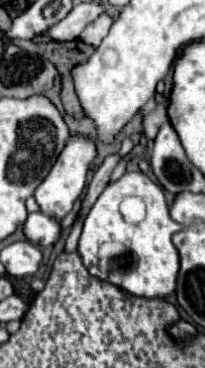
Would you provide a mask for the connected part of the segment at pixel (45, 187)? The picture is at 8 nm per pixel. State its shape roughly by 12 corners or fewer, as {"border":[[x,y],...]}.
{"border":[[71,136],[35,190],[43,214],[71,212],[85,190],[95,142]]}

